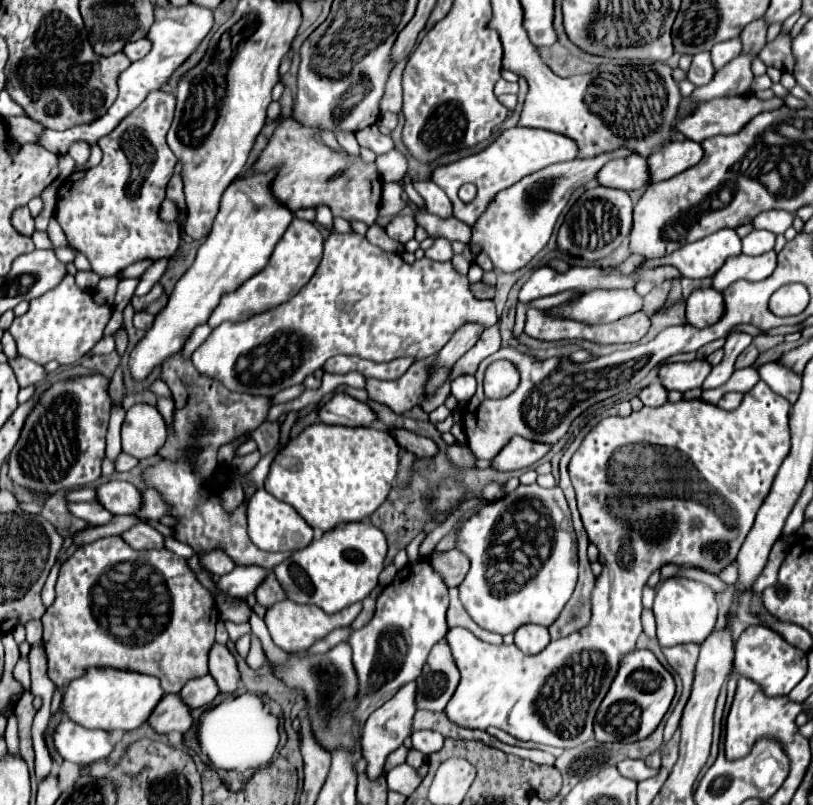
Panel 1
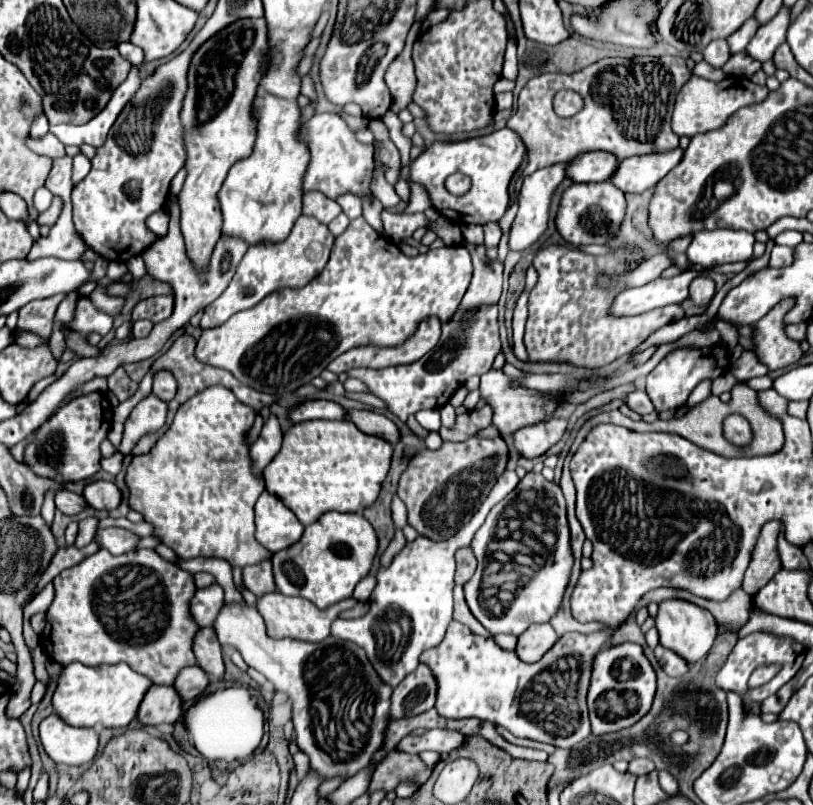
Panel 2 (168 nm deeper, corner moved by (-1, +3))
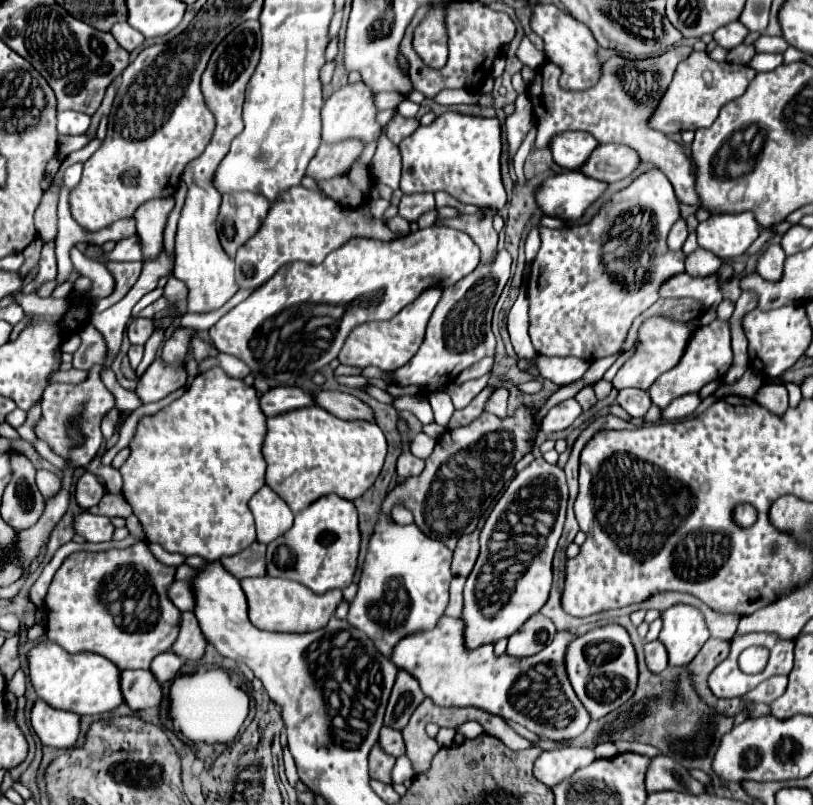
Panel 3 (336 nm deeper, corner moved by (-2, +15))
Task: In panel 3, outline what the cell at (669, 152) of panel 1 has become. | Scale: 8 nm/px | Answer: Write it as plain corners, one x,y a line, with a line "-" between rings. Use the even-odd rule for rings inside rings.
601,145
583,169
581,173
587,173
589,177
595,177
599,181
619,181
629,177
639,167
639,155
635,149
625,145

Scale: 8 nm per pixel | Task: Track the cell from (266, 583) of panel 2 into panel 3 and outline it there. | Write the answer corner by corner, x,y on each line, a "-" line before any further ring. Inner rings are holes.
255,541
253,545
249,545
241,553
231,555
231,557
223,557
221,563
237,579
261,577
267,573
267,569
265,569
265,565
267,565
265,563
265,545

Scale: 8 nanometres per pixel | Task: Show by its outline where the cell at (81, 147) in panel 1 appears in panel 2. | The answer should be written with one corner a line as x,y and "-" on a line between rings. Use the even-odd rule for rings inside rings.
76,155
74,157
74,169
72,169
72,185
76,185
78,181
82,181
90,171
90,159
86,155

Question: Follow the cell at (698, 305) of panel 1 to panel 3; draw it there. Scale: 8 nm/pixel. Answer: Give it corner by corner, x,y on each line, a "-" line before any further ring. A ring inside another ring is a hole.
697,249
689,257
685,257
685,271
693,277
709,277
715,275
721,267
721,259
705,249

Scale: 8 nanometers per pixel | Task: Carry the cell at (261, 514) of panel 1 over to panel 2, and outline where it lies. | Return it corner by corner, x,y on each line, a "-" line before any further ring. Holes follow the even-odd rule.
264,491
256,501
256,539
270,553
294,545
302,537
302,523
274,495

